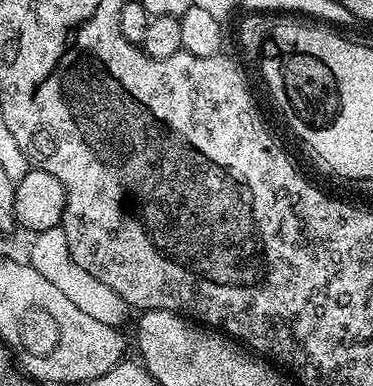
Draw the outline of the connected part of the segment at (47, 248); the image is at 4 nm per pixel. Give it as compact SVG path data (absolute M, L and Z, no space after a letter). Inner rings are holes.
M61 225L33 234L31 240L33 243L30 244L27 255L29 265L35 268L35 272L39 272L39 276L51 280L51 284L55 284L55 288L59 288L59 292L63 292L63 296L67 296L67 300L75 304L75 308L87 312L87 316L95 316L95 320L114 324L121 324L121 321L131 314L130 306L123 300L123 296L119 296L119 292L107 288L103 280L95 280L95 276L91 276L87 268L79 268L79 264L75 264L75 260L69 254L67 238L63 236Z

